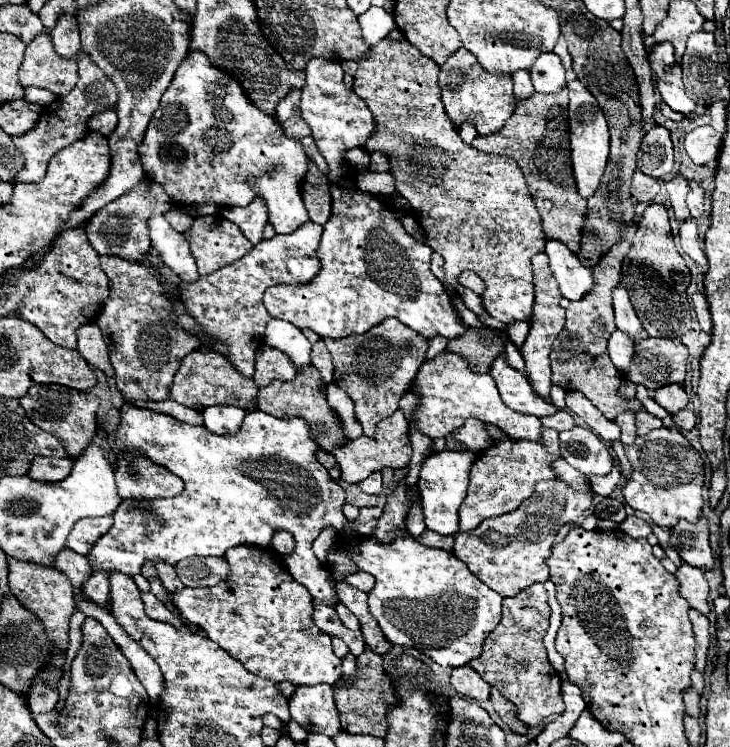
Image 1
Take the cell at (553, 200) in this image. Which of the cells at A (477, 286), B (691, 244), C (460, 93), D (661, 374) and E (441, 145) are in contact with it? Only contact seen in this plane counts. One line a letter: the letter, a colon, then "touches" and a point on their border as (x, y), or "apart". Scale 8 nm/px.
A: apart
B: apart
C: touches (502, 126)
D: apart
E: touches (524, 179)

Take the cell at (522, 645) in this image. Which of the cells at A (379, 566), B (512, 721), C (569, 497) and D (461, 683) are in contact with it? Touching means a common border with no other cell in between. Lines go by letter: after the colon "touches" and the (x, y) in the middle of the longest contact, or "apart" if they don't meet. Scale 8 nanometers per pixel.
A: touches (489, 633)
B: touches (512, 703)
C: touches (523, 589)
D: touches (479, 675)

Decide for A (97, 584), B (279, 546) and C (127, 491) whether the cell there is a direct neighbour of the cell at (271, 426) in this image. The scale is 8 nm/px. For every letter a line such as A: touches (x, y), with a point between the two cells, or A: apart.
A: touches (100, 569)
B: touches (291, 535)
C: touches (165, 470)

